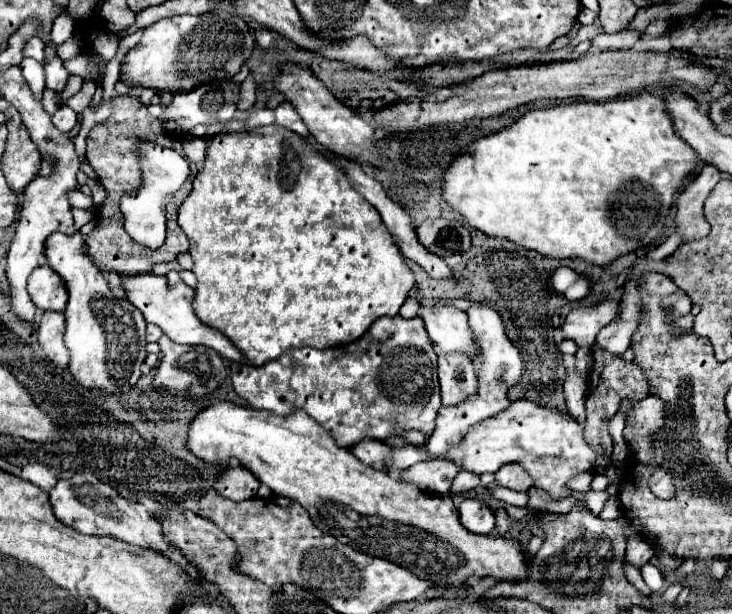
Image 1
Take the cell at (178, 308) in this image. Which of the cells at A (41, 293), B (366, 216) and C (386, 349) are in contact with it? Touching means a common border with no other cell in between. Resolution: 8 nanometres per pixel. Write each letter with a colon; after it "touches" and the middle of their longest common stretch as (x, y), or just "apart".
A: apart
B: touches (216, 329)
C: touches (238, 361)

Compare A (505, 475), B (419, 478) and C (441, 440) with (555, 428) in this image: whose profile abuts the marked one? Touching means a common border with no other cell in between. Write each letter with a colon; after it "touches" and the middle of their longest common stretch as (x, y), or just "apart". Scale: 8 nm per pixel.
A: touches (522, 466)
B: touches (453, 460)
C: touches (477, 424)

